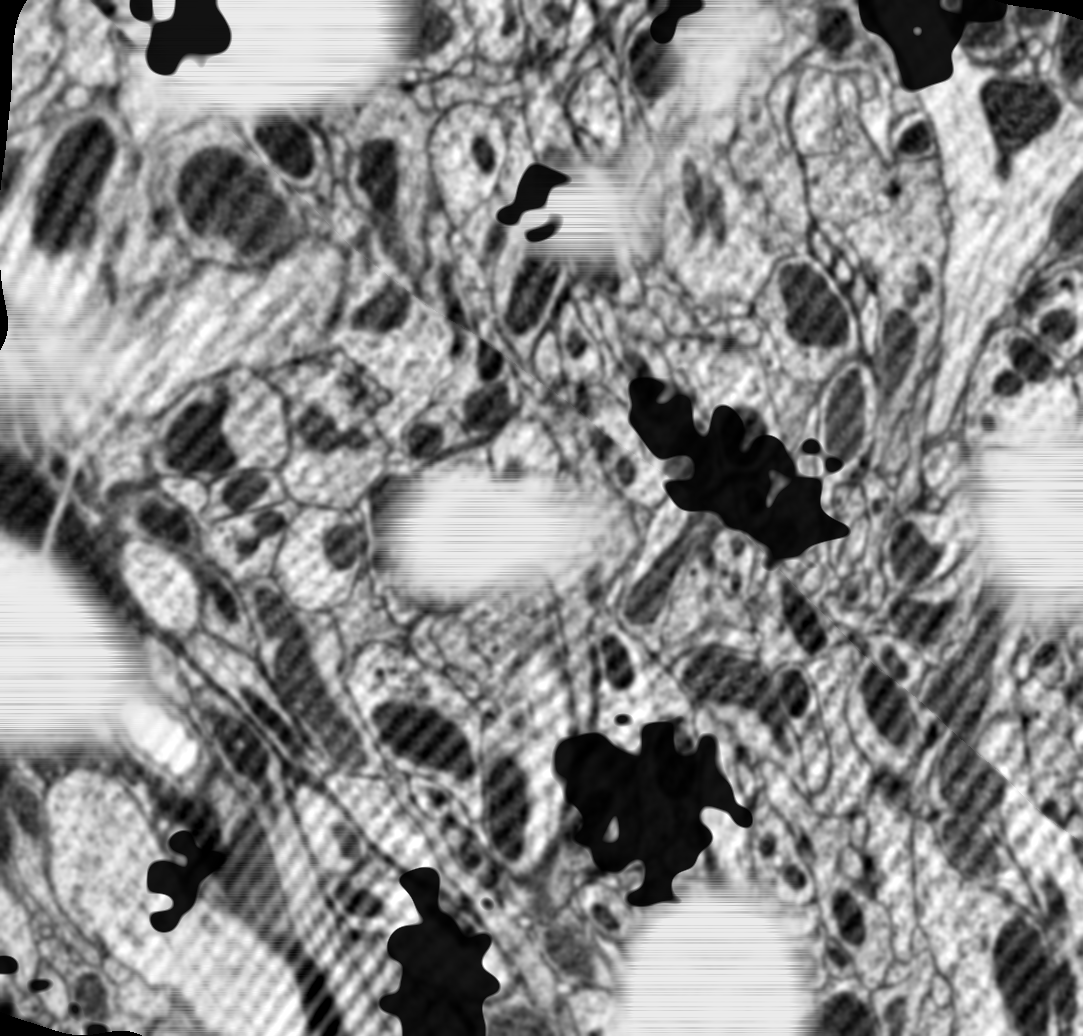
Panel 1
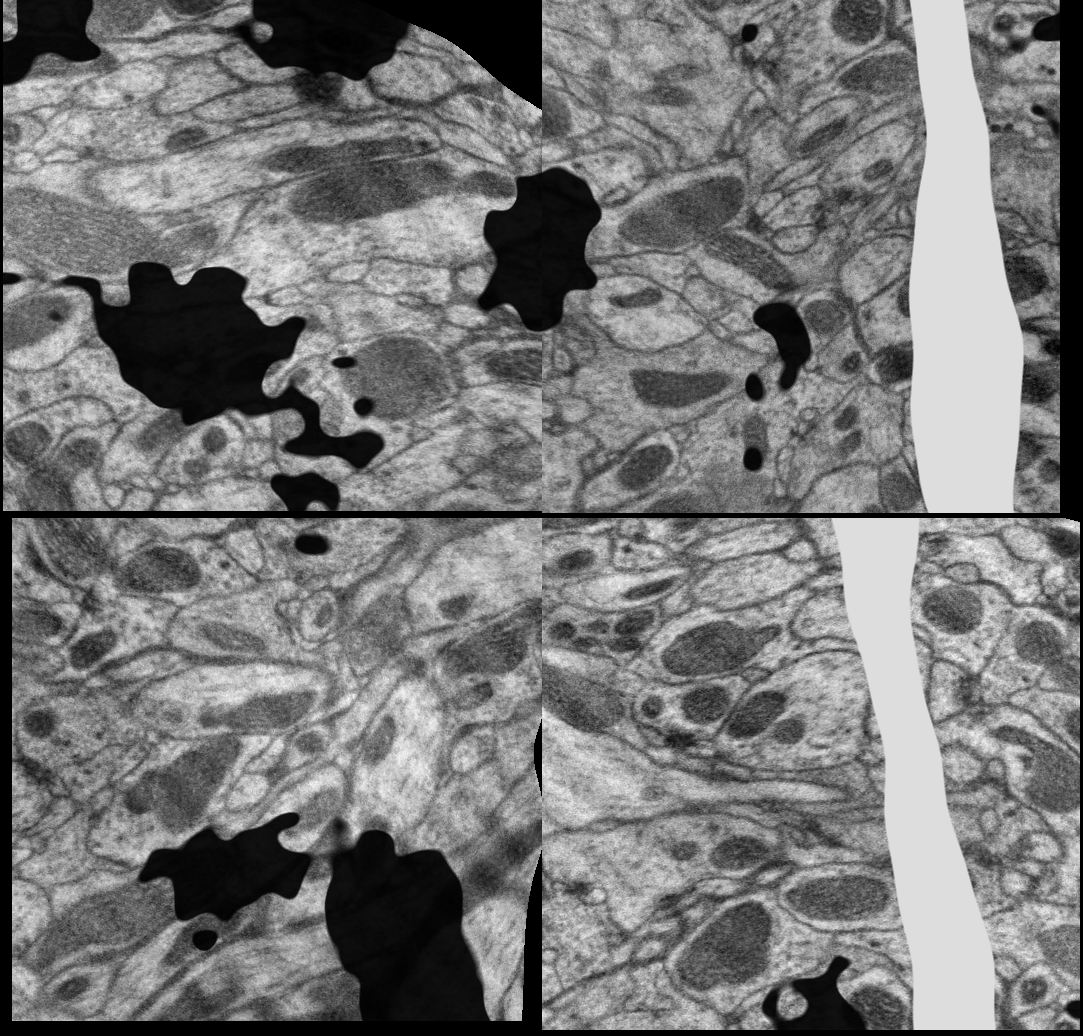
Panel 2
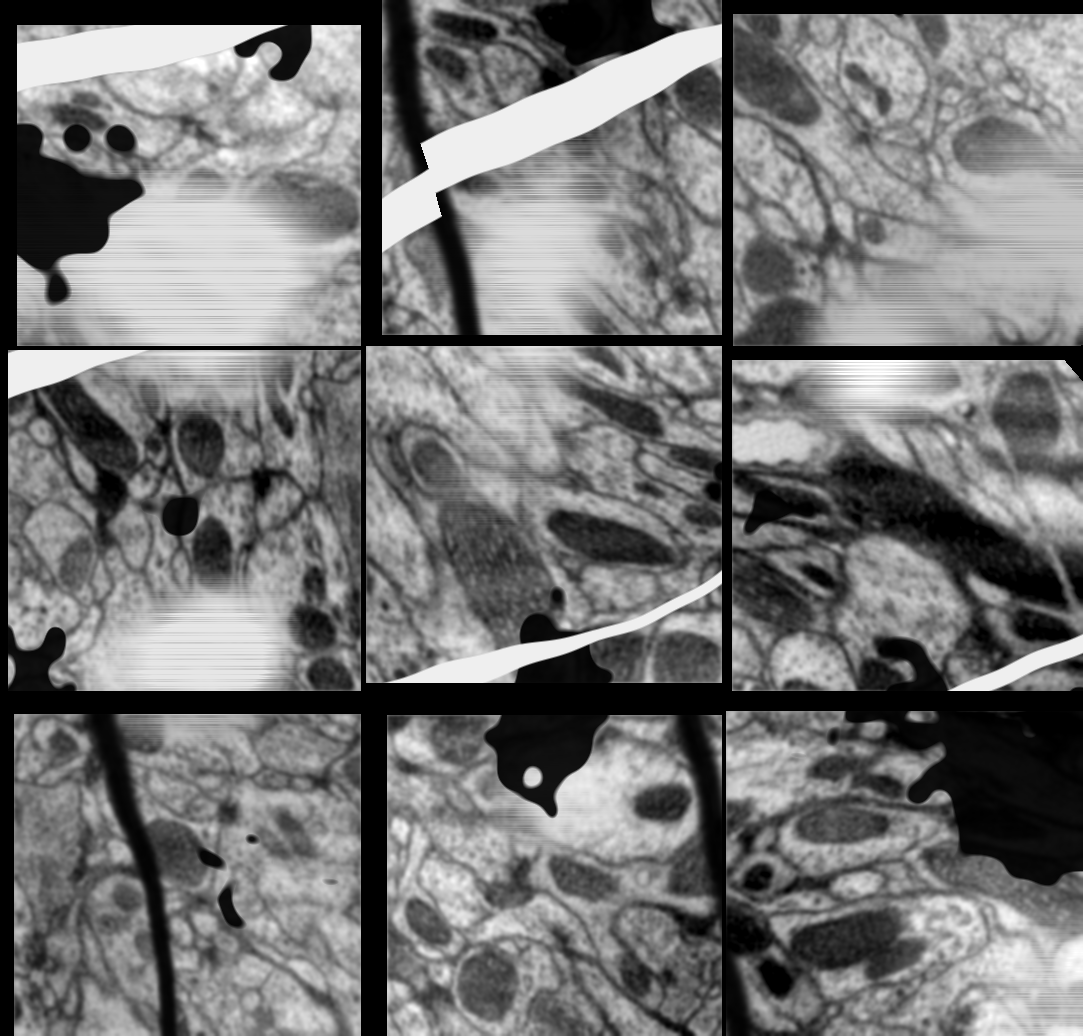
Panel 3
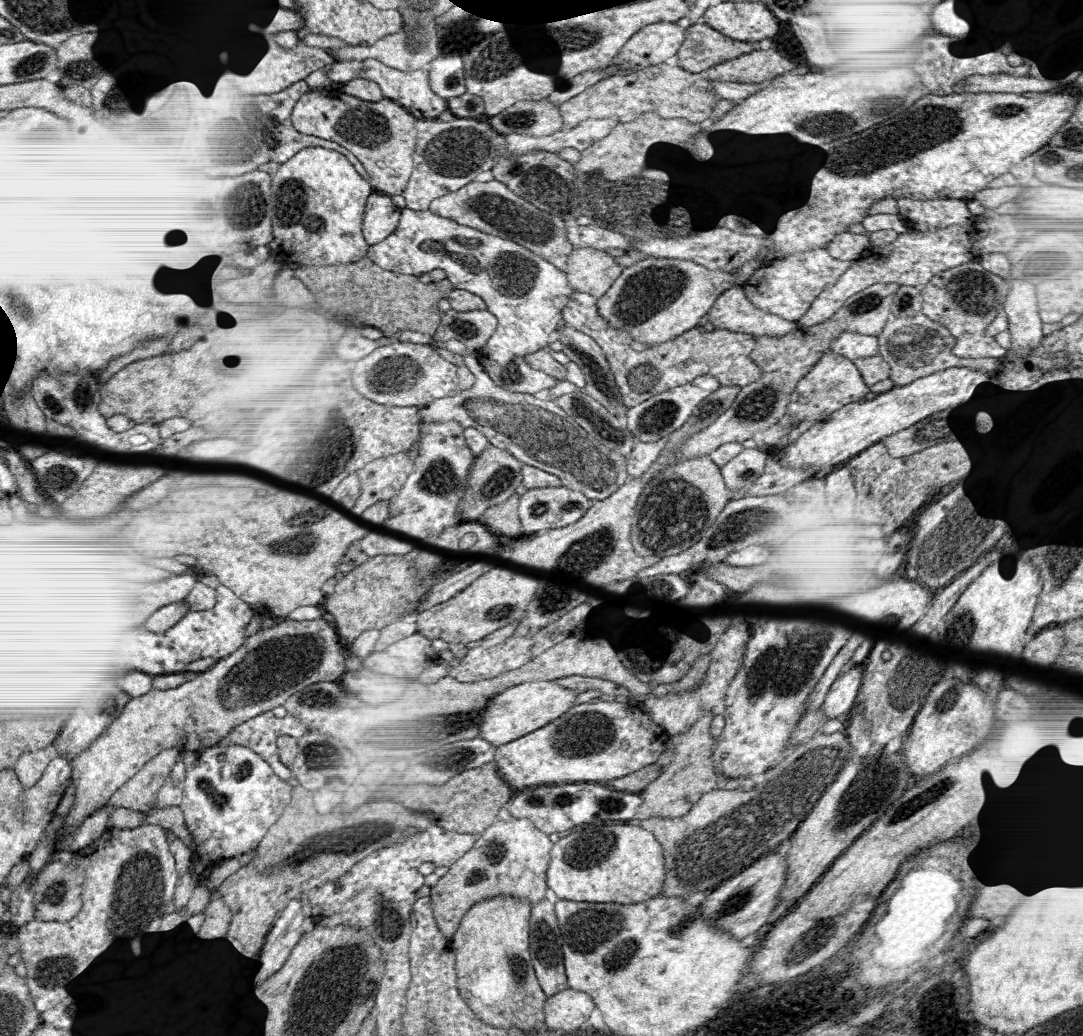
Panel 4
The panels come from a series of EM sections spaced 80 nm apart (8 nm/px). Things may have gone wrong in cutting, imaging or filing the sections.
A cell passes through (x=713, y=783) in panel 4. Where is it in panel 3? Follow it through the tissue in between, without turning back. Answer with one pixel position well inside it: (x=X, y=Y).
(x=1008, y=958)

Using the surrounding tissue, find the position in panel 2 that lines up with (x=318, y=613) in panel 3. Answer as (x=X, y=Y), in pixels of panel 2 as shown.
(x=769, y=719)

